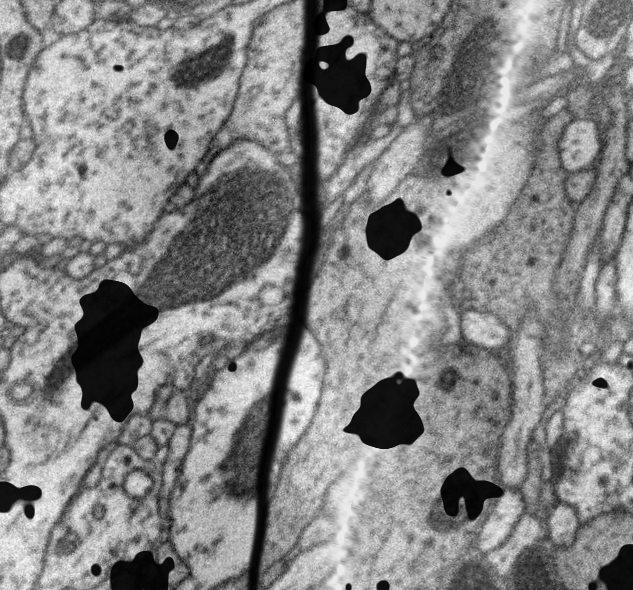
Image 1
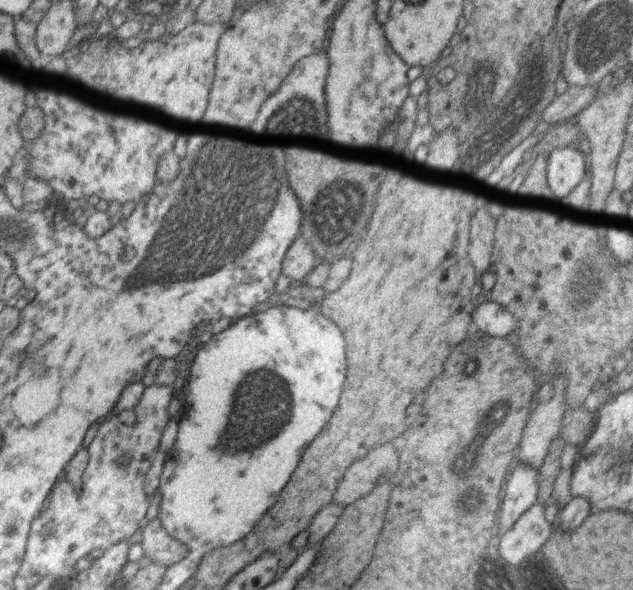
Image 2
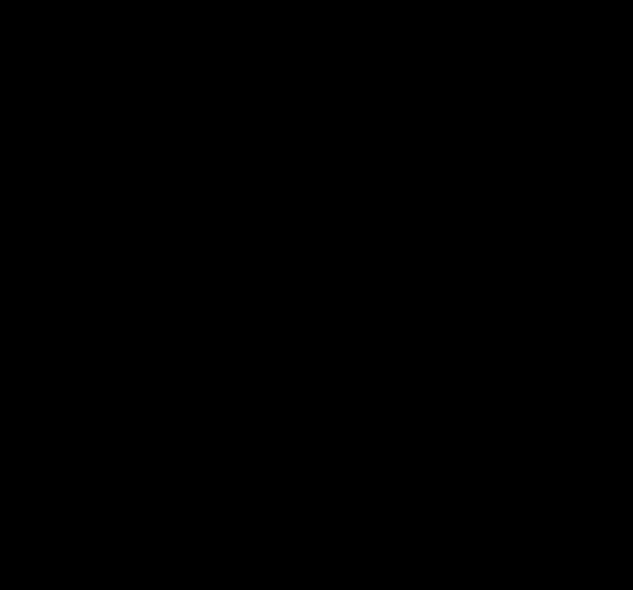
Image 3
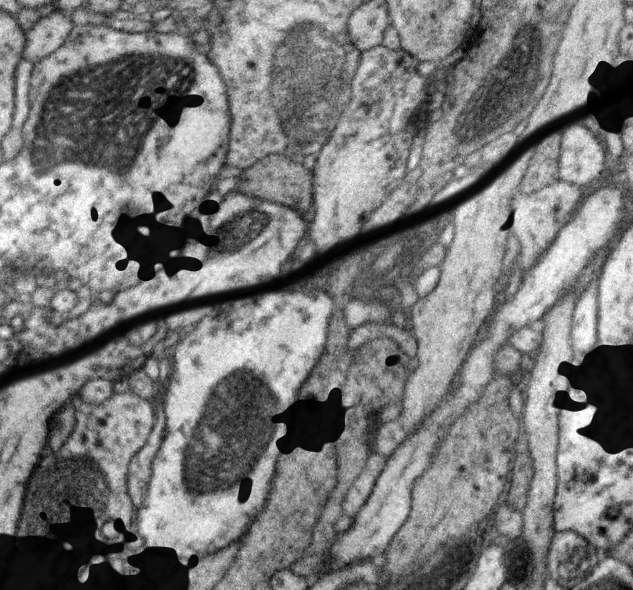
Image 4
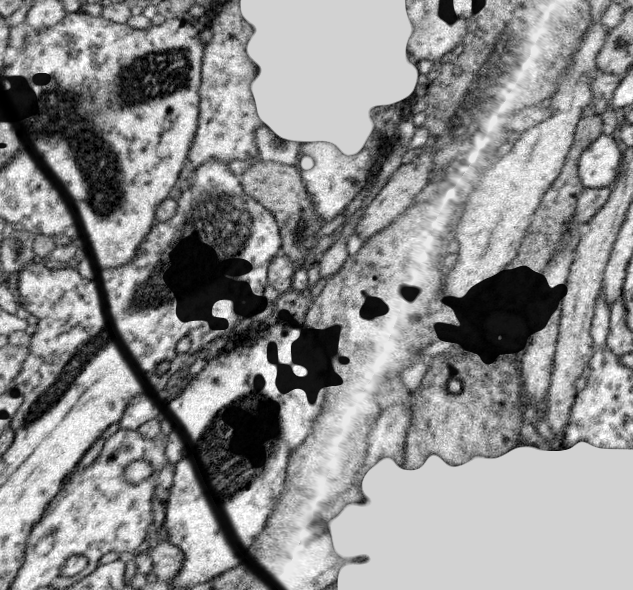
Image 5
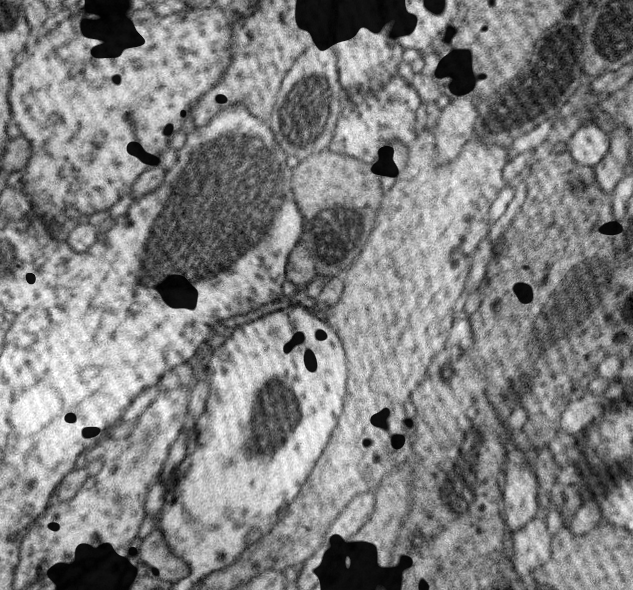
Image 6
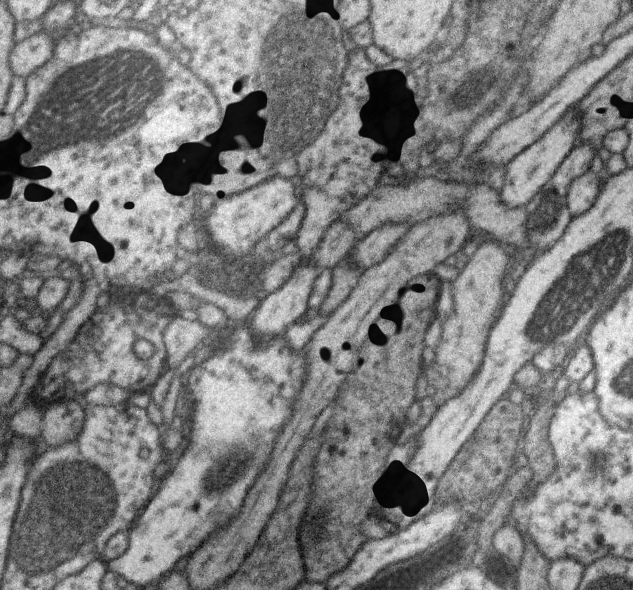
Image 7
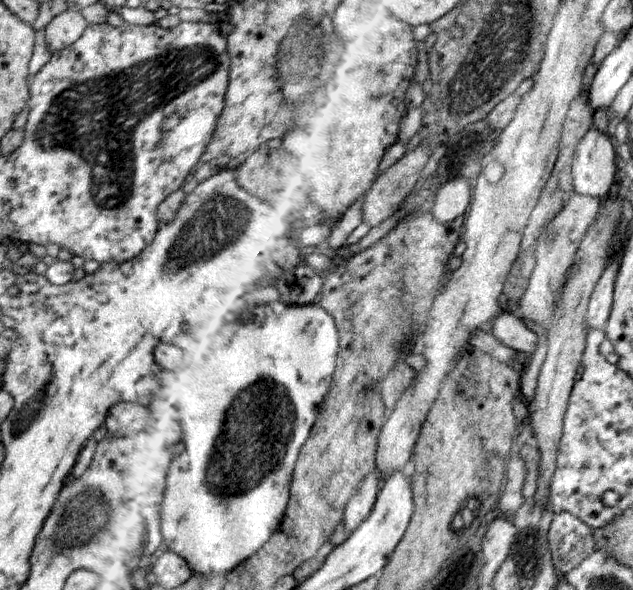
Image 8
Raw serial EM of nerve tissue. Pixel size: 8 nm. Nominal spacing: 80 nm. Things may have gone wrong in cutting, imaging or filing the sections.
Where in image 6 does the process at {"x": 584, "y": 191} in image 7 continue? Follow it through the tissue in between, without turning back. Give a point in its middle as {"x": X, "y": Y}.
{"x": 589, "y": 145}

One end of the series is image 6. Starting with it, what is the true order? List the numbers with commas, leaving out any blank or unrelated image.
6, 2, 1, 5, 8, 4, 7

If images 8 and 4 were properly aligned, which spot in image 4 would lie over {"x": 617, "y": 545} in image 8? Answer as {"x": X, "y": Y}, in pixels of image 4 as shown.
{"x": 619, "y": 561}

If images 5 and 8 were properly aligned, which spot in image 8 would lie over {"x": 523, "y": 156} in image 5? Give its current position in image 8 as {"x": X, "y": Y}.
{"x": 521, "y": 144}

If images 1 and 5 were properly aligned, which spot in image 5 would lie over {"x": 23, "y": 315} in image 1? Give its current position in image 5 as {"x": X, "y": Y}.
{"x": 42, "y": 307}

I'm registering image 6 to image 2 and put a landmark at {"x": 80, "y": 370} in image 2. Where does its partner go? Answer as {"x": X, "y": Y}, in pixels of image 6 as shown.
{"x": 74, "y": 390}

